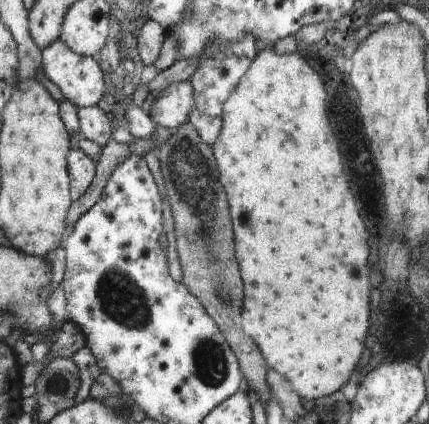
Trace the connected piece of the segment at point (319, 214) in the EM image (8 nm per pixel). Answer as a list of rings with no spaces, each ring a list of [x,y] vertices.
[[[273,46],[260,47],[257,56],[253,59],[248,71],[243,74],[239,84],[231,93],[231,96],[223,103],[223,122],[221,132],[214,142],[212,150],[215,152],[217,167],[217,182],[224,186],[225,200],[227,208],[233,206],[233,218],[231,218],[231,228],[237,226],[237,260],[241,262],[241,274],[245,274],[245,318],[242,319],[243,330],[256,342],[261,354],[268,363],[268,368],[272,368],[284,376],[291,385],[291,388],[300,396],[307,400],[323,400],[323,396],[329,396],[337,390],[341,390],[365,346],[365,338],[369,330],[369,260],[368,240],[369,234],[365,230],[365,224],[359,216],[359,210],[355,206],[355,200],[349,192],[341,158],[339,158],[339,148],[337,140],[329,128],[329,122],[325,120],[325,106],[327,98],[323,94],[325,86],[323,80],[307,66],[305,60],[301,60],[299,51],[290,55],[275,54]]]

